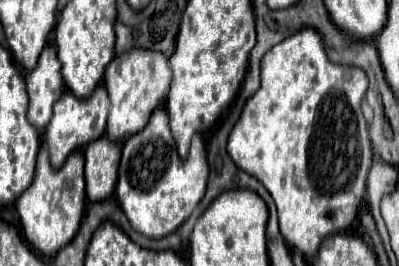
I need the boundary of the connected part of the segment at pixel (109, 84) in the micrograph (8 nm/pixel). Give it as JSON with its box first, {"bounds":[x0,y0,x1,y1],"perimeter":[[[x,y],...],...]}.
{"bounds":[104,49,172,141],"perimeter":[[[132,49],[112,59],[108,71],[104,73],[104,83],[110,93],[110,117],[106,127],[108,137],[112,141],[122,141],[132,131],[144,127],[150,111],[164,103],[170,87],[170,79],[172,79],[172,71],[168,65],[168,55],[162,51]]]}

